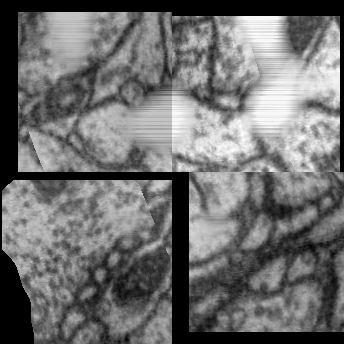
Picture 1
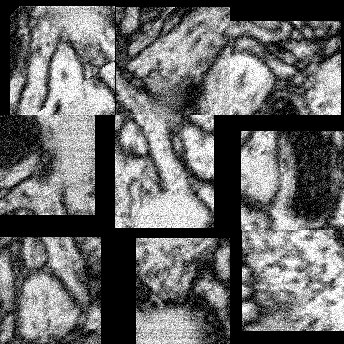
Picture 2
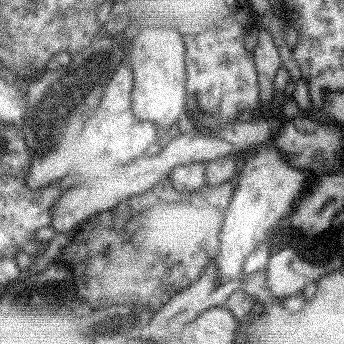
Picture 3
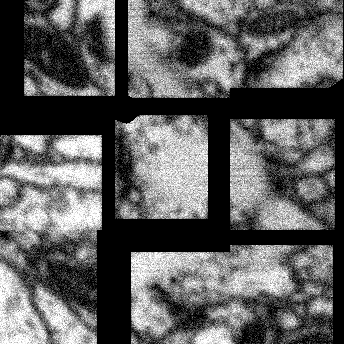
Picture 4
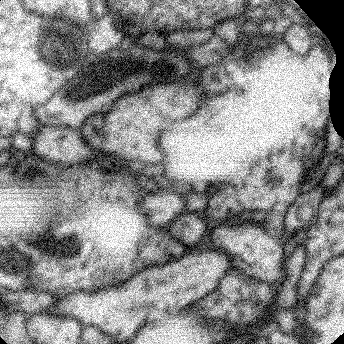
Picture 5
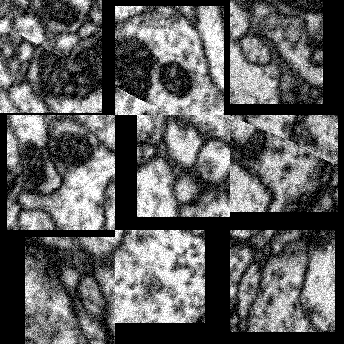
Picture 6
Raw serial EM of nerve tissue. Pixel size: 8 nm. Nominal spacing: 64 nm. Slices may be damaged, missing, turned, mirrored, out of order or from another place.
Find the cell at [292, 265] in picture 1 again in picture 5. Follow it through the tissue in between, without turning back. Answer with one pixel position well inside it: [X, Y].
[189, 229]

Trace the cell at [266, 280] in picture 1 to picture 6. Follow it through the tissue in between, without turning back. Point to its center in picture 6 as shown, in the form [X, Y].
[184, 140]

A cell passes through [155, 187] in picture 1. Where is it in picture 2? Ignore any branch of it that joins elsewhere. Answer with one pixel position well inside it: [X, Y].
[224, 271]

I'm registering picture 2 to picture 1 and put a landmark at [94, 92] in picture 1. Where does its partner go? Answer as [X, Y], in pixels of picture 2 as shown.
[76, 275]

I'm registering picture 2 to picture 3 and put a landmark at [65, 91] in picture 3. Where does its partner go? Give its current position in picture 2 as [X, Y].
[313, 162]

